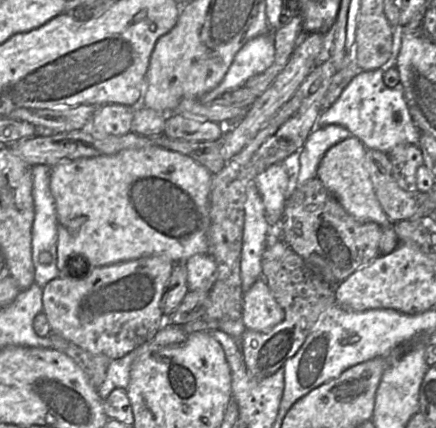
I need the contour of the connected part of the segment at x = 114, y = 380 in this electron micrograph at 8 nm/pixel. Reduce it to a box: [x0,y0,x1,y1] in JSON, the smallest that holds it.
[98,342,148,400]

